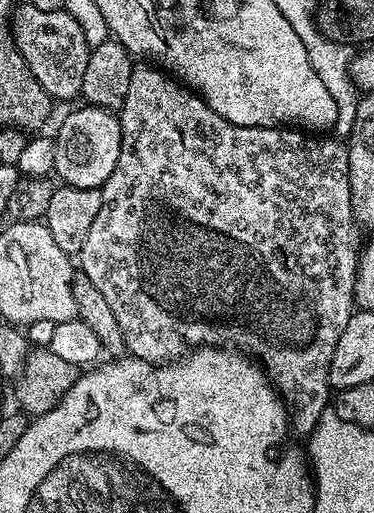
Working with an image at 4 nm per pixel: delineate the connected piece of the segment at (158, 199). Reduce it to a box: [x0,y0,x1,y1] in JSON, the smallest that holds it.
[78,66,358,438]

